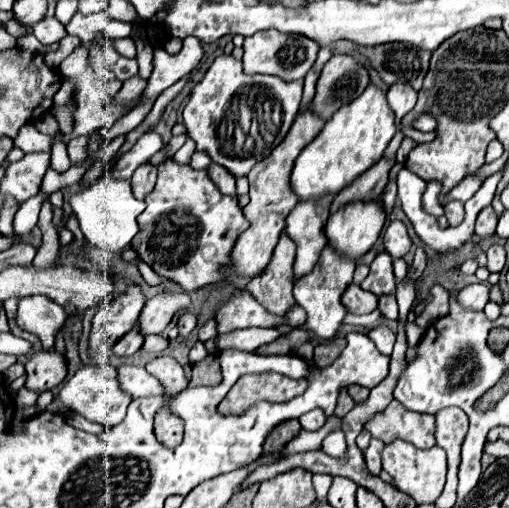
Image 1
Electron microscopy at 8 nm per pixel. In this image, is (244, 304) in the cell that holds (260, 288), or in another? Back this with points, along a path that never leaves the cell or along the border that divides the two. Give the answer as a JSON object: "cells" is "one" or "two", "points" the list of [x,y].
{"cells":"two","points":[[246,290],[258,303],[260,303],[260,305],[262,305],[262,307],[264,307],[264,309],[267,309],[272,315],[284,316]]}

